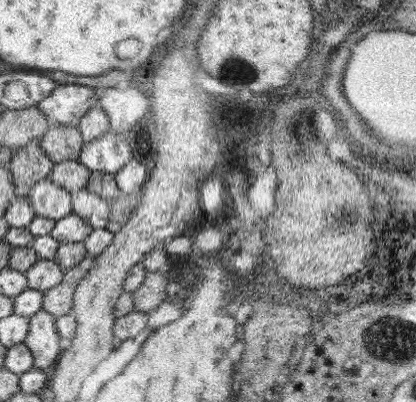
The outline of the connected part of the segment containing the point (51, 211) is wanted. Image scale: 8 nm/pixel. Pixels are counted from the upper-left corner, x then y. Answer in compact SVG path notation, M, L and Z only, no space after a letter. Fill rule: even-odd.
M44 179L30 188L28 198L38 217L59 220L72 213L71 194L51 179Z

